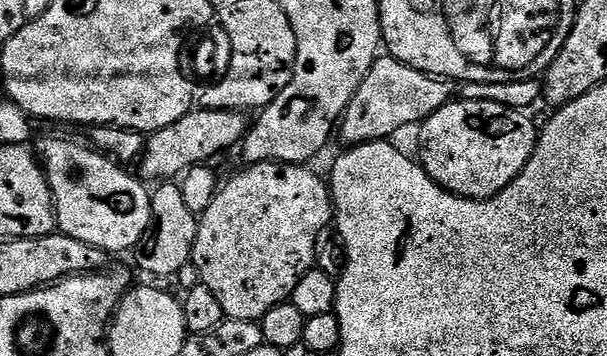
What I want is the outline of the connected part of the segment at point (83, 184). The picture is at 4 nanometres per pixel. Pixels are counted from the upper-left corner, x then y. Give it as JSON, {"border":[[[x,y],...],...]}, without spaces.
{"border":[[[46,138],[42,142],[40,161],[46,171],[46,179],[54,197],[57,229],[72,240],[92,244],[111,255],[118,254],[121,250],[133,251],[150,223],[151,191],[146,190],[147,183],[141,177],[133,178],[126,171],[129,169],[125,165],[98,153],[85,141],[82,142],[73,142],[70,138]]]}

